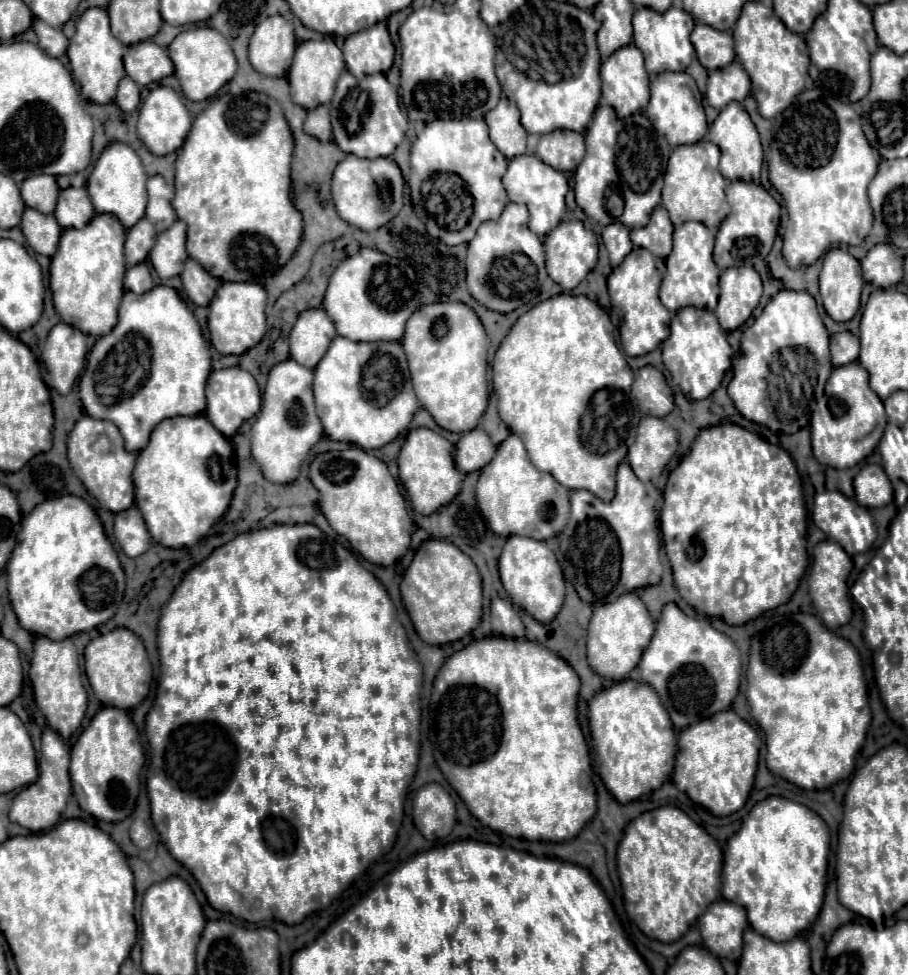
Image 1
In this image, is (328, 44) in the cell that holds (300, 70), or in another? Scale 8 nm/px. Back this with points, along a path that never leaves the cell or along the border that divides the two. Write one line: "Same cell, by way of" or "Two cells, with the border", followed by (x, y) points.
Same cell, by way of (315, 62)

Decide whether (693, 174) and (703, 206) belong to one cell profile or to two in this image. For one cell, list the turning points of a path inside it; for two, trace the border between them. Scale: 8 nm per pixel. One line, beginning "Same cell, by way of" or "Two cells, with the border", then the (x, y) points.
Same cell, by way of (704, 204)

